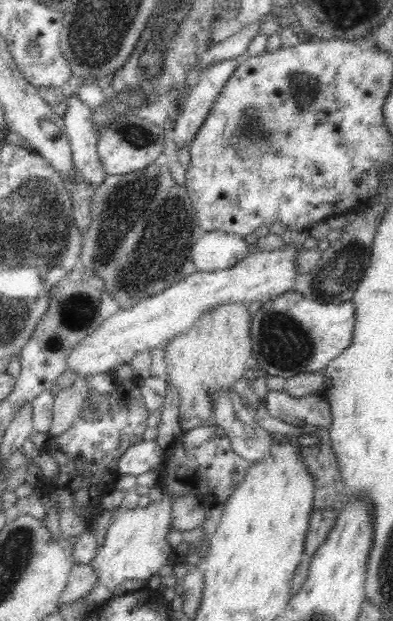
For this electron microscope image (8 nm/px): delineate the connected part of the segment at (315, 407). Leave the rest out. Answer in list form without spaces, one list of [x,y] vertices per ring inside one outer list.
[[[269,390],[261,405],[268,414],[292,425],[314,424],[327,426],[330,424],[330,405],[322,392],[296,398],[286,392]]]

